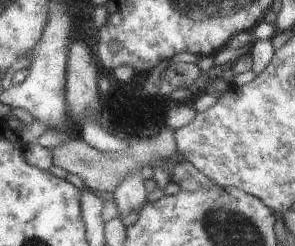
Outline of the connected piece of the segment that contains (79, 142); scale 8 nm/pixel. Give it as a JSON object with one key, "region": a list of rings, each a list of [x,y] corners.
{"region":[[[166,125],[159,129],[152,137],[142,136],[134,144],[129,144],[124,150],[116,152],[100,152],[89,147],[80,137],[73,136],[62,145],[49,149],[52,151],[52,165],[61,167],[65,171],[77,175],[87,189],[98,193],[113,191],[115,186],[126,176],[139,172],[144,165],[152,165],[155,160],[169,159],[176,154],[174,144],[174,130]]]}

